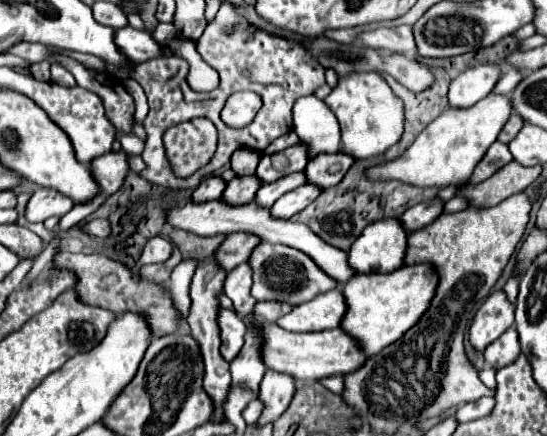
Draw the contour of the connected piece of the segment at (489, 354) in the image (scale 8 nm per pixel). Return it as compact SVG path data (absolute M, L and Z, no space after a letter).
M507 329L497 341L493 341L487 349L485 349L485 361L493 367L505 367L511 365L517 357L519 357L521 349L519 349L519 337L515 333L515 329Z

